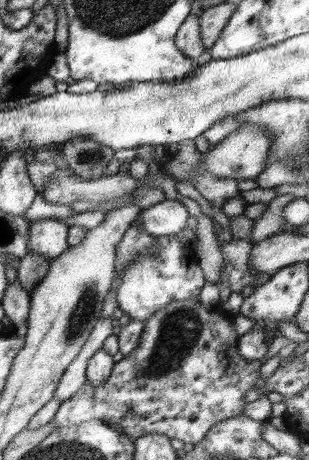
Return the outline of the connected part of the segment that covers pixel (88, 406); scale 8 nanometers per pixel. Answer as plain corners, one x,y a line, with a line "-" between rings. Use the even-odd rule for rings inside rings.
200,297
170,302
167,306
162,307
161,310
153,313
147,321
144,321
144,327
138,340
138,345
134,348
134,351
131,351
113,365
110,377
104,383
100,383
100,385
90,385
90,382
87,381
86,385
83,385
74,395
71,395
65,402
61,403
52,422
55,428
58,428
68,425
80,425
81,423
96,421
98,419
109,426
111,423
115,423
131,439
149,433
161,433
167,435
170,439
180,439
184,443
200,443
205,438
207,431
219,421
224,421
225,419
236,417
243,413
247,404
244,397
248,391
252,391
252,389
258,391
256,382
258,382
258,376
261,373
260,360
249,360
242,357
237,348
238,338
239,335
236,334
233,318
219,310
219,307
213,309
204,307

